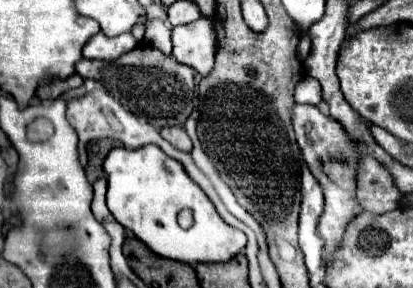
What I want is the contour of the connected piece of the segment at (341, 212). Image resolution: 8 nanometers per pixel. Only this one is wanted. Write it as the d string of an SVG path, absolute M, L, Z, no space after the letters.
M295 104L291 110L291 122L295 130L297 144L303 152L305 162L309 164L313 176L319 180L323 186L325 194L325 212L319 222L319 234L325 240L325 256L323 260L329 262L331 254L337 250L337 244L343 240L347 222L355 218L353 210L357 208L355 200L355 176L357 176L357 164L363 154L363 148L359 150L357 144L353 144L347 136L345 130L341 130L339 122L335 122L329 116L323 116L317 106L305 106L305 104Z

